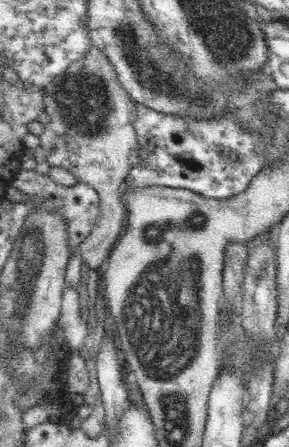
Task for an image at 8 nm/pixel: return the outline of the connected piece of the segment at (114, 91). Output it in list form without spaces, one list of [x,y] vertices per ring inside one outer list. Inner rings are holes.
[[[89,44],[87,54],[82,59],[72,62],[64,77],[55,76],[53,82],[44,89],[46,113],[50,120],[44,125],[40,134],[40,146],[47,151],[46,160],[50,166],[61,166],[75,175],[81,182],[90,184],[100,195],[100,216],[89,236],[81,242],[80,254],[82,260],[91,269],[99,269],[103,260],[110,255],[110,250],[119,238],[119,232],[125,220],[125,205],[121,195],[125,177],[130,173],[131,167],[138,164],[139,143],[134,127],[136,117],[136,102],[121,87],[115,67],[109,57]]]

